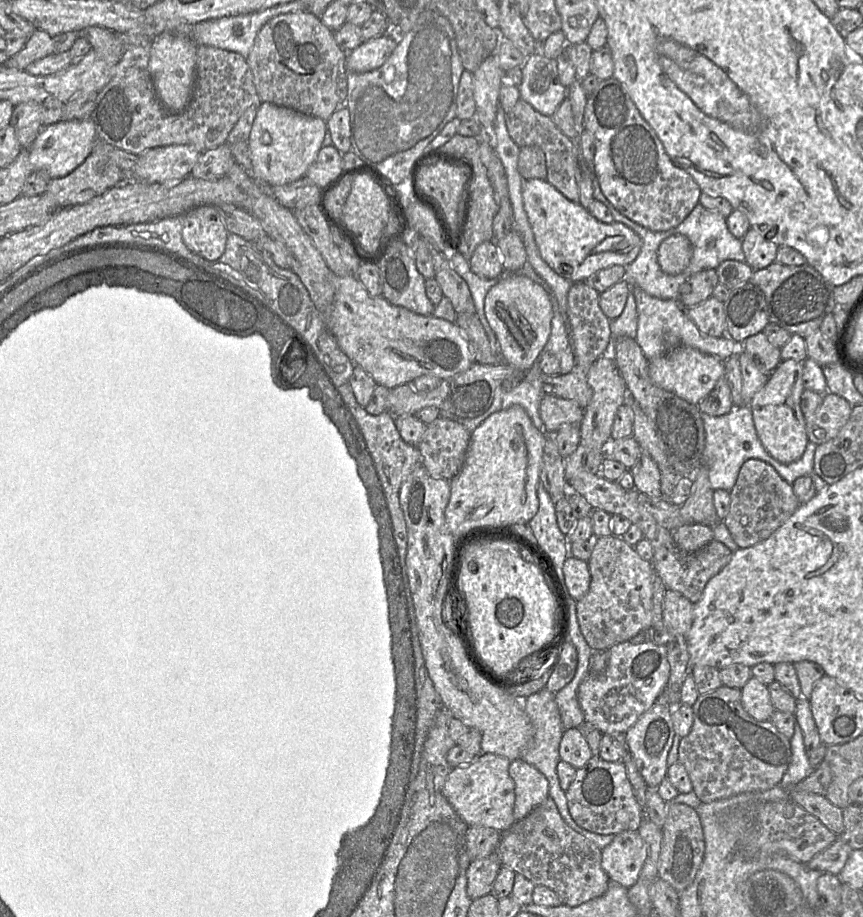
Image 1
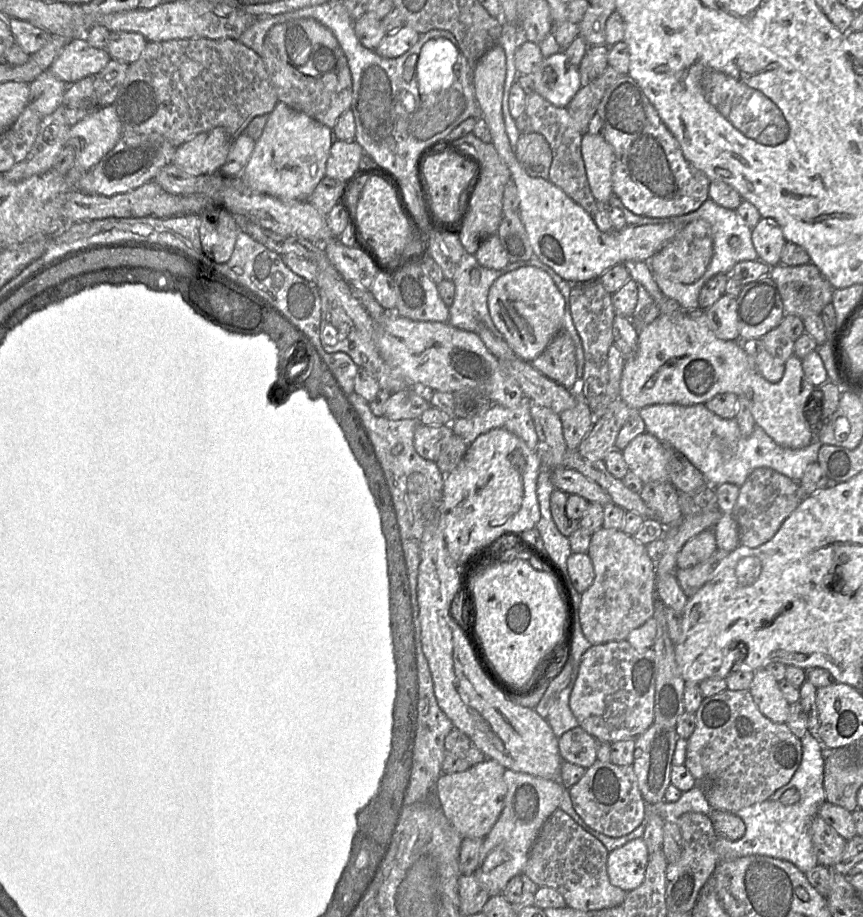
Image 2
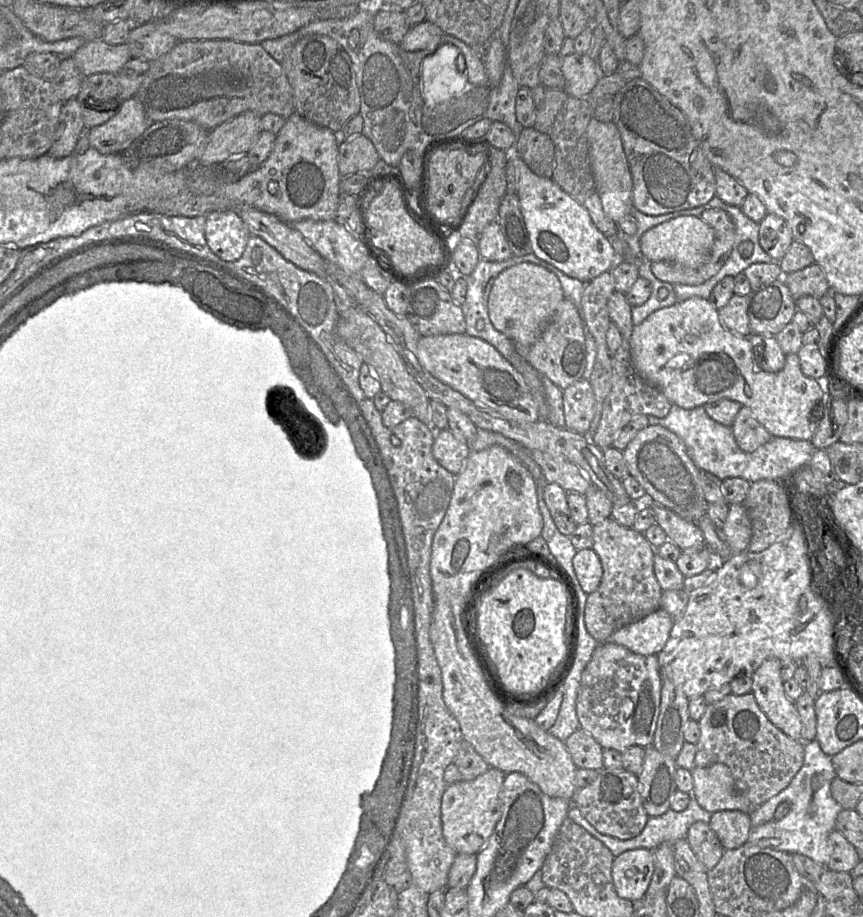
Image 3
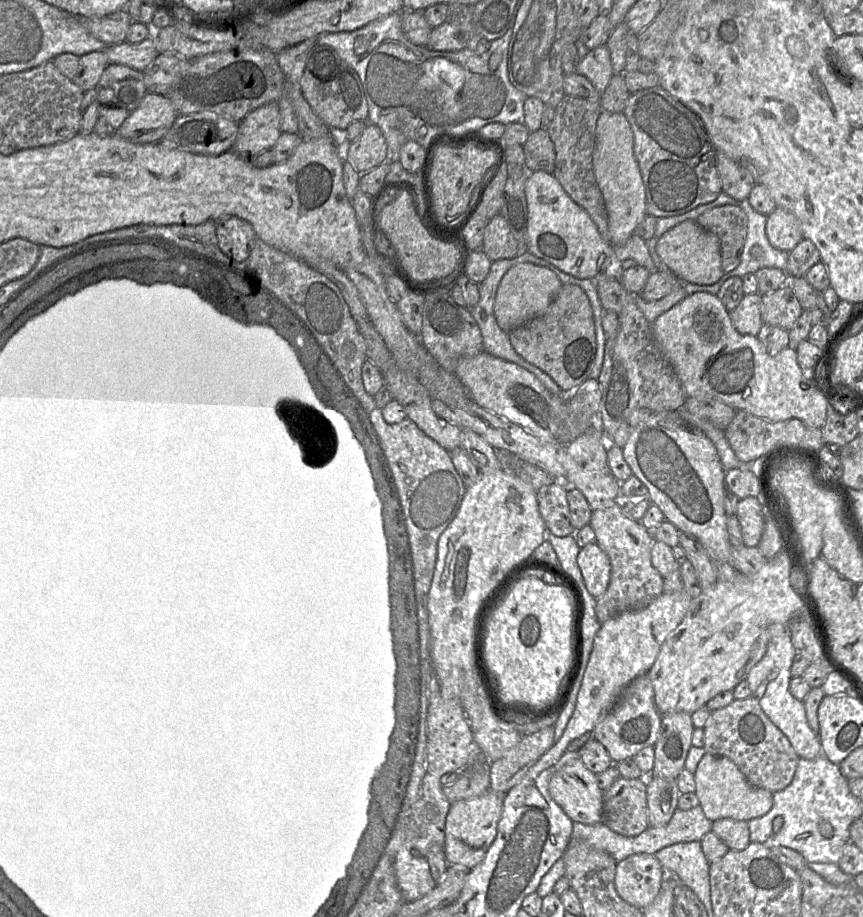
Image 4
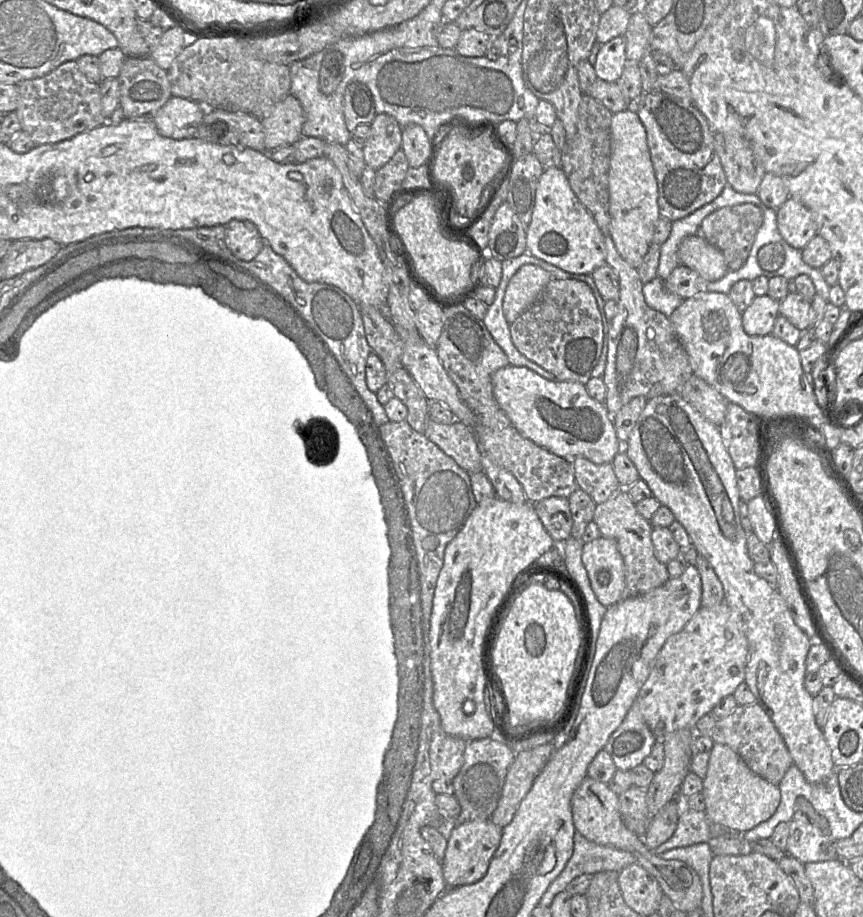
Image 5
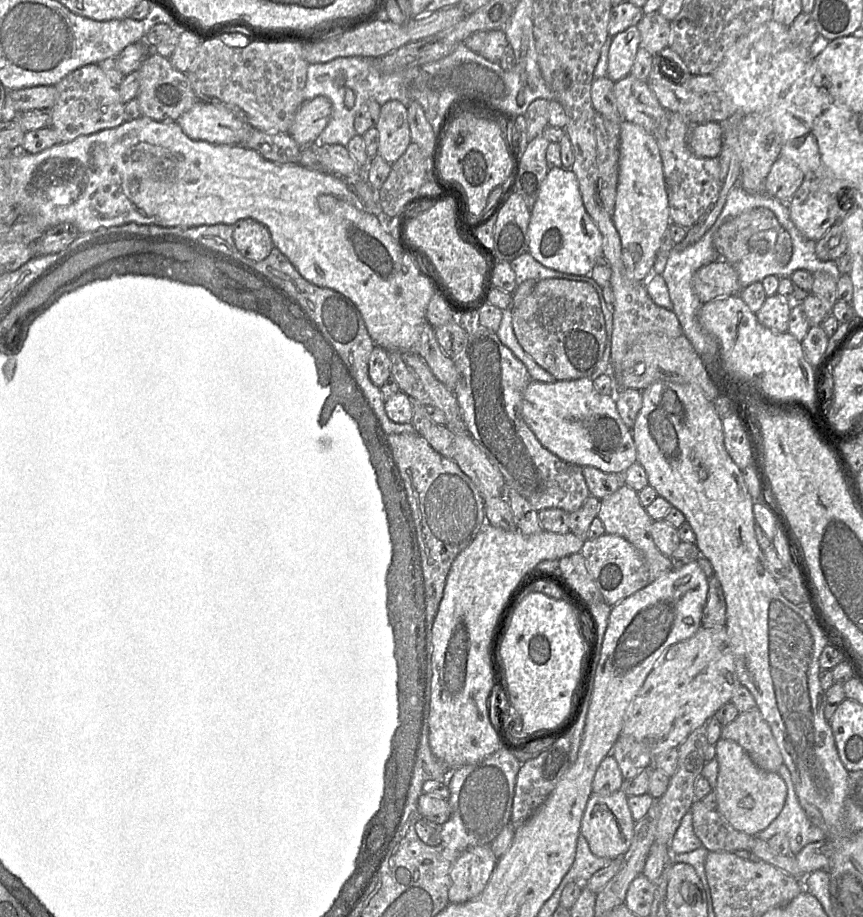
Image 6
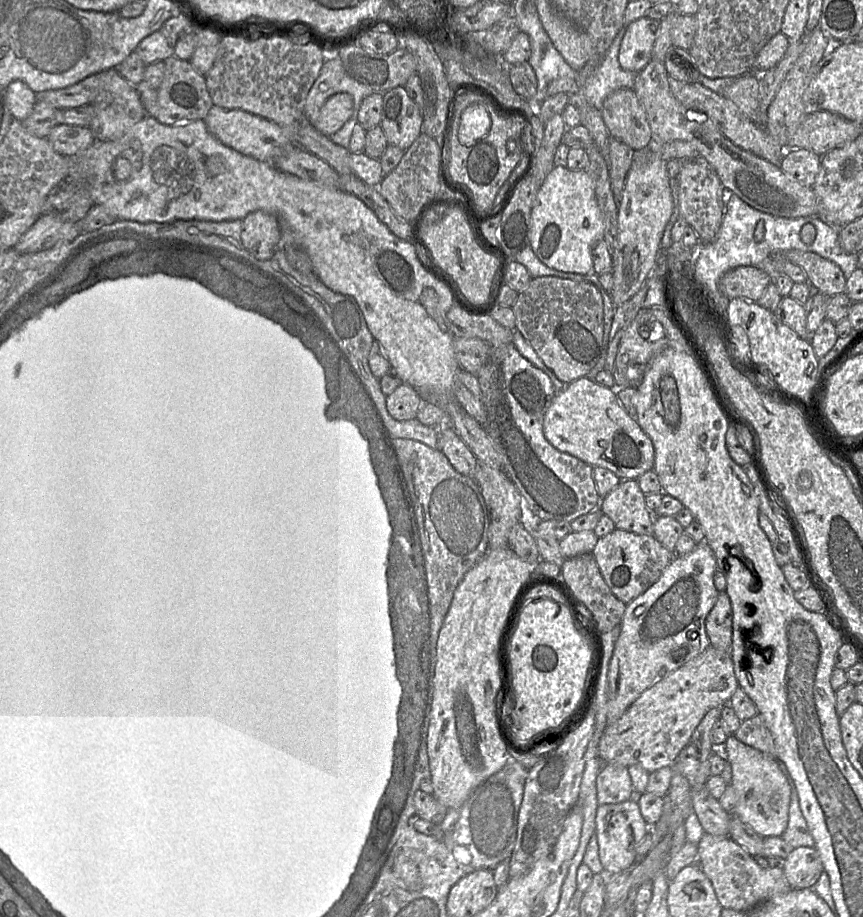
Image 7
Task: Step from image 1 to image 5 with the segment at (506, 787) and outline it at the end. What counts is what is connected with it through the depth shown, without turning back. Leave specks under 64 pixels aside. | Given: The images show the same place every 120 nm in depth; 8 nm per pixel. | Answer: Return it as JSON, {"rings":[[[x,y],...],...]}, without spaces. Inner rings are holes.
{"rings":[[[491,819],[465,822],[454,827],[443,860],[443,875],[448,888],[476,883],[486,875],[490,861],[500,845],[502,829]]]}

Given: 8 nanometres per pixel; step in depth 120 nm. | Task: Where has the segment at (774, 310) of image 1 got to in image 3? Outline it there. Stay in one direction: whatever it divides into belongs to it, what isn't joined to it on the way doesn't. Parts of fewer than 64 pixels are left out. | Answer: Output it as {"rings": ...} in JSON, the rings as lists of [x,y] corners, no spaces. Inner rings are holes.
{"rings":[[[815,262],[801,270],[783,275],[795,302],[803,296],[820,299],[831,292],[824,270]]]}

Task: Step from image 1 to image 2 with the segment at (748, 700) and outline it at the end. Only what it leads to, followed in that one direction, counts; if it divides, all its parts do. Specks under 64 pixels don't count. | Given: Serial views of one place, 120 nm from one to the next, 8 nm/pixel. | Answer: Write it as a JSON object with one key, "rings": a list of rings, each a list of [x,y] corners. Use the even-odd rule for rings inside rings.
{"rings":[[[765,668],[755,671],[749,688],[759,711],[774,723],[785,724],[790,704],[784,698],[779,682]]]}

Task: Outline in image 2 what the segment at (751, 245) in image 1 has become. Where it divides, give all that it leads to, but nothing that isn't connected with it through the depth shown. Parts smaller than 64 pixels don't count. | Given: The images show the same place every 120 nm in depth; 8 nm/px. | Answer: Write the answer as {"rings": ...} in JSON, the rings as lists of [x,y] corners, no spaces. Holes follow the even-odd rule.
{"rings":[[[761,218],[752,229],[752,242],[758,259],[770,267],[780,263],[786,239],[779,224],[773,218]]]}

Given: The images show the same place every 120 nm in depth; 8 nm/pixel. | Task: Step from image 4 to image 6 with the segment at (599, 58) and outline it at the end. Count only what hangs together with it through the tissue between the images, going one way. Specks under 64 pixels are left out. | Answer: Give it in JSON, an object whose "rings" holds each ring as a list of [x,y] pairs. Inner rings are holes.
{"rings":[[[631,26],[612,38],[608,53],[607,78],[616,82],[630,75],[641,35],[636,26]]]}

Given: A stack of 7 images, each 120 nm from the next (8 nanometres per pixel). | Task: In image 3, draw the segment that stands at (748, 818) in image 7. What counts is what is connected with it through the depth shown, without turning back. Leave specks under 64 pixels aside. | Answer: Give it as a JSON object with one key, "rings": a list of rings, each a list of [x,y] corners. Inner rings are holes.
{"rings":[[[723,763],[694,767],[693,790],[698,804],[709,813],[738,810],[746,814],[757,807],[736,786],[730,769]]]}

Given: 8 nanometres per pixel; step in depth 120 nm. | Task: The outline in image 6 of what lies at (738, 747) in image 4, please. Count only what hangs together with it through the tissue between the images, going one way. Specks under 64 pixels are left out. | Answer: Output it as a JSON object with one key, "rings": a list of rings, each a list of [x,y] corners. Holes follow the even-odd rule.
{"rings":[[[758,707],[742,712],[729,724],[722,726],[721,738],[733,740],[748,753],[761,769],[777,772],[783,764],[783,757]]]}

